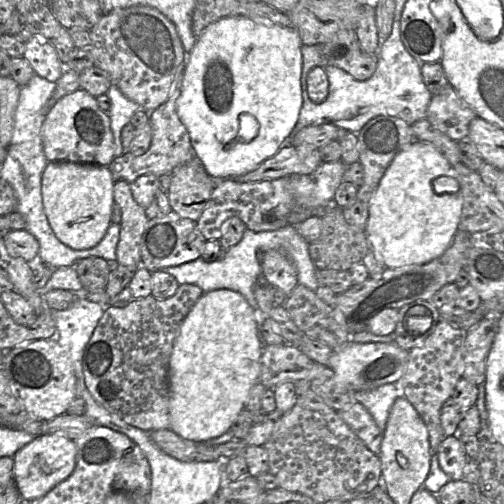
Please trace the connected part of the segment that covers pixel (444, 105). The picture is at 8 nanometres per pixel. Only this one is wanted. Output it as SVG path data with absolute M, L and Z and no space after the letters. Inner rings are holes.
M451 85L432 96L426 115L435 128L456 142L468 139L470 123L475 117L478 117L476 112Z

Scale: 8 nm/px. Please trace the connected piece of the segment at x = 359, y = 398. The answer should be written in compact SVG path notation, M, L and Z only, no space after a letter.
M394 383L353 393L354 401L360 402L368 410L382 431L385 430L393 403L400 396L402 395L399 384Z

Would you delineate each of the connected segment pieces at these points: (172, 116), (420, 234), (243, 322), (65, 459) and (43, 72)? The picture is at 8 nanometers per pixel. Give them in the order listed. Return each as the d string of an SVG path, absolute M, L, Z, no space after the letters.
M184 62L178 69L178 80L175 85L173 83L169 98L149 113L149 122L152 127L152 142L149 150L142 155L125 152L123 155L115 157L108 166L115 182L126 181L132 183L139 176L146 174L154 174L157 177L170 175L176 167L196 158L189 132L179 118L176 108L176 101L182 92L185 71L186 63Z
M414 140L401 150L387 167L378 187L369 200L369 214L365 235L372 251L385 268L398 268L411 264L426 264L440 257L450 245L461 219L463 197L457 193L437 194L432 182L441 176L457 180L457 172L432 144Z
M218 289L203 293L181 323L168 363L170 430L193 442L204 442L229 431L240 411L245 409L245 402L251 387L259 381L262 350L266 345L265 342L260 343L254 309L243 295L229 289Z
M41 434L14 455L14 481L20 496L28 501L46 495L75 470L75 442L57 434Z
M32 36L26 42L26 49L23 55L31 64L36 75L56 82L65 71L64 64L60 61L56 49L49 40L38 36Z

